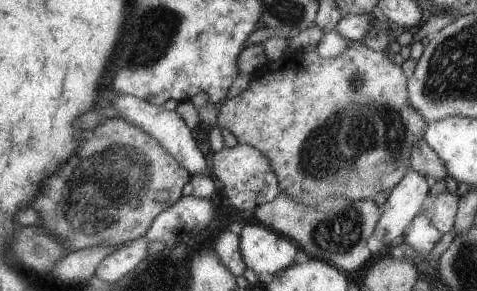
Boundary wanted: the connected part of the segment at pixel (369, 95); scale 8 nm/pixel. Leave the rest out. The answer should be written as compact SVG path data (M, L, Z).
M351 42L348 50L333 59L333 66L327 70L303 70L303 62L299 68L299 86L297 86L297 72L295 72L295 58L293 52L286 54L280 59L268 61L258 71L255 71L250 85L239 96L225 98L217 107L219 128L227 128L238 142L244 145L252 145L260 150L272 163L276 175L279 177L280 190L288 195L291 200L303 203L308 207L319 207L325 204L325 200L339 197L352 201L371 201L379 192L389 193L396 187L411 170L410 158L413 147L424 140L424 130L428 122L424 116L413 106L410 96L407 96L407 78L399 64L385 58L381 51L367 52L363 42Z

